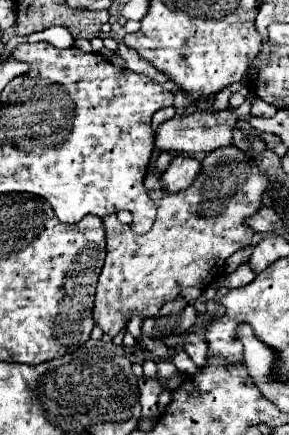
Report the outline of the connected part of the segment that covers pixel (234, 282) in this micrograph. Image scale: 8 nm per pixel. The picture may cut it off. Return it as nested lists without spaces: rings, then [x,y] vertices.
[[[244,263],[244,265],[240,265],[234,273],[226,275],[226,277],[222,279],[222,287],[226,287],[226,289],[244,287],[244,285],[248,285],[254,277],[256,277],[256,273],[250,269],[250,265],[248,265],[248,263]]]

